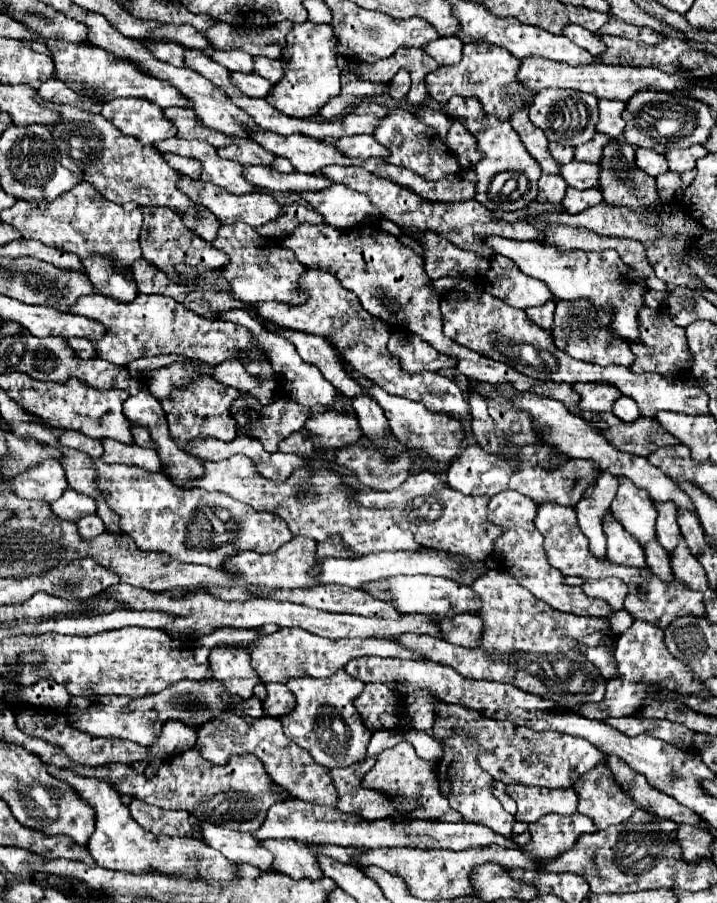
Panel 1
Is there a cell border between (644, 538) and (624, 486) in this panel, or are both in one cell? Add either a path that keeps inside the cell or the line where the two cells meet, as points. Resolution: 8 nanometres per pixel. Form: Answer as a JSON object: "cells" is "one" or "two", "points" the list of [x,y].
{"cells":"one","points":[[643,518]]}

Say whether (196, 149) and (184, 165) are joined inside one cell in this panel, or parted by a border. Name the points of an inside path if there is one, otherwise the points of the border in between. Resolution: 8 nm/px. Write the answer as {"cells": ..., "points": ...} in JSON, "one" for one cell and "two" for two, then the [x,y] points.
{"cells":"two","points":[[161,153],[176,153],[177,155],[182,155],[183,157],[190,157],[191,159],[196,159],[198,162],[201,162],[202,171],[200,180]]}

